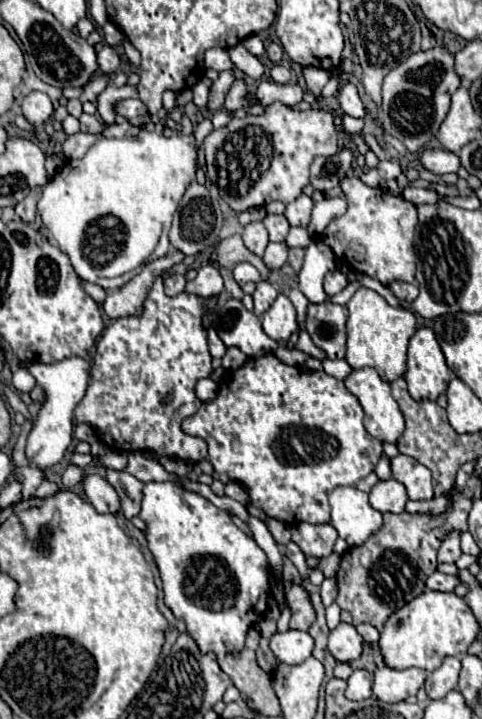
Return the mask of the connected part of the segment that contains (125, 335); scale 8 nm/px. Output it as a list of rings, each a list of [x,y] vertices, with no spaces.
[[[157,277],[143,301],[143,313],[137,317],[133,315],[117,319],[101,335],[93,357],[93,383],[89,385],[87,395],[75,409],[75,421],[89,423],[97,431],[99,439],[111,449],[115,449],[117,441],[117,451],[121,453],[151,449],[157,455],[177,457],[191,463],[205,459],[205,441],[185,435],[181,431],[181,421],[201,407],[201,401],[195,395],[195,383],[201,377],[209,377],[209,373],[213,371],[203,317],[207,311],[211,313],[215,309],[217,299],[219,297],[199,297],[185,291],[177,297],[167,297],[163,293],[163,279]]]

